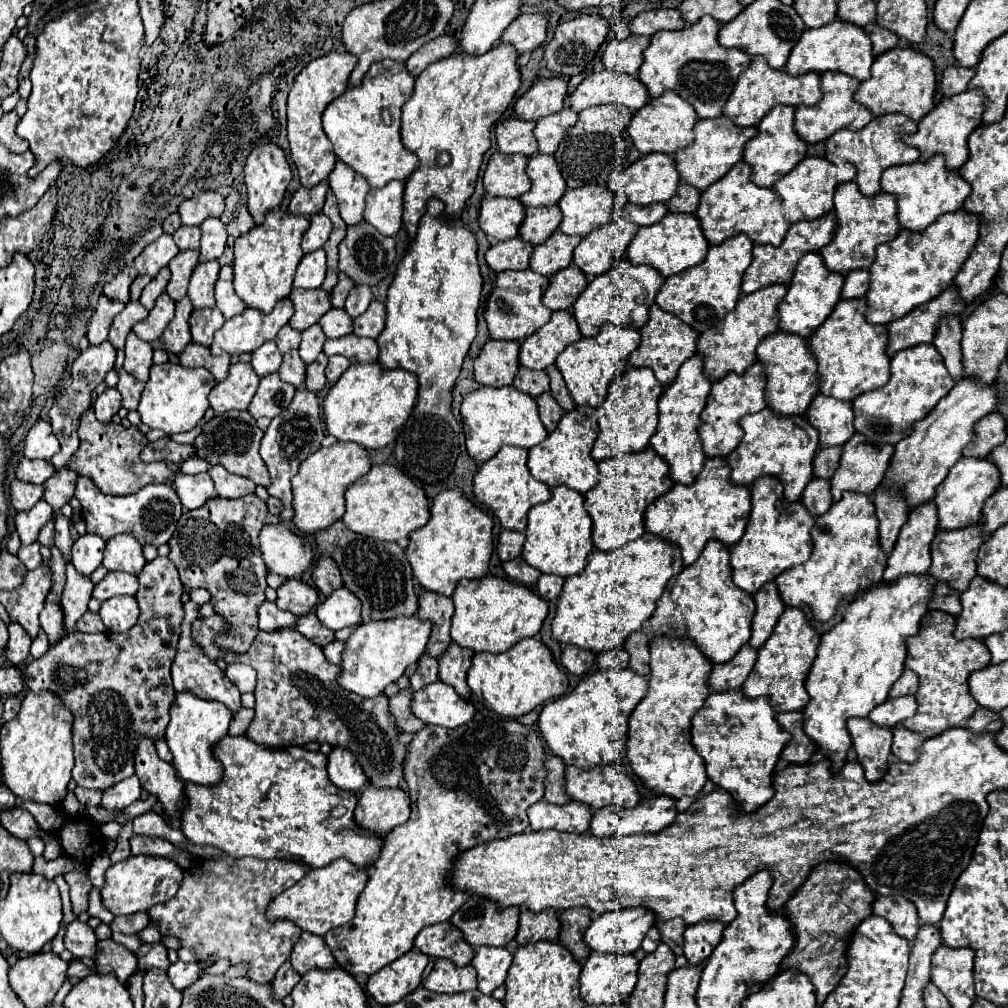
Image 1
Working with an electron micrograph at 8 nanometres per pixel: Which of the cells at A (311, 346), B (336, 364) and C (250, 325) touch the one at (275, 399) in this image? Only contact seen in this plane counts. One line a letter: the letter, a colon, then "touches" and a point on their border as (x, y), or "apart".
A: apart
B: apart
C: apart

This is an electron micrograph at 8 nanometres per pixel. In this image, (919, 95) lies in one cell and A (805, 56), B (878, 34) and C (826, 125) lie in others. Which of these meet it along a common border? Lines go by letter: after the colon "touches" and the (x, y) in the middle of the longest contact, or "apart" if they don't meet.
A: touches (870, 71)
B: touches (887, 49)
C: touches (861, 103)

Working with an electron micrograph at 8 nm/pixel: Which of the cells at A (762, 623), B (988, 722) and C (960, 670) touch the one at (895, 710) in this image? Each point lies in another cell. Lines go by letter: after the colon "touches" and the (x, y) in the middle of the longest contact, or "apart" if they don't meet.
A: apart
B: apart
C: touches (915, 710)

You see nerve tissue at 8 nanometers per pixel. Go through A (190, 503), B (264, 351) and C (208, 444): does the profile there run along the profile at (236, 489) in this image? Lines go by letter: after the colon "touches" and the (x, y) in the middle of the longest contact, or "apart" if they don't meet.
A: touches (213, 482)
B: apart
C: touches (235, 473)

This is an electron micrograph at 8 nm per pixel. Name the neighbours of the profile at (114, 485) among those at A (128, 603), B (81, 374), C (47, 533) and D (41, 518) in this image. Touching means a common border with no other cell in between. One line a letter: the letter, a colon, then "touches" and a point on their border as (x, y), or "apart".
A: apart
B: touches (78, 436)
C: apart
D: apart

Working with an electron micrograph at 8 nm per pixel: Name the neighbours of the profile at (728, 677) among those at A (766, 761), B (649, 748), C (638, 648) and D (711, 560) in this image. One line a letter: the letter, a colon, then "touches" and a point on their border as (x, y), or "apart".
A: touches (725, 690)
B: touches (709, 677)
C: apart
D: touches (732, 657)

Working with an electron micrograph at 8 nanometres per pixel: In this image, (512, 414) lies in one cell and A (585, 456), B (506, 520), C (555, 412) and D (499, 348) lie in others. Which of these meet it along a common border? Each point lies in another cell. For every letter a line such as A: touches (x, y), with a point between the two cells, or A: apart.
A: touches (539, 442)
B: touches (502, 447)
C: touches (539, 416)
D: touches (496, 386)

